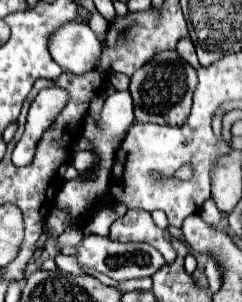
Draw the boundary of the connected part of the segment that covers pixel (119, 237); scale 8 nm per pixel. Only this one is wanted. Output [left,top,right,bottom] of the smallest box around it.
[110,209,176,263]

